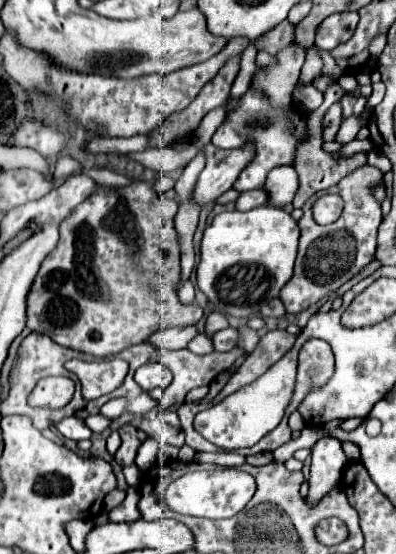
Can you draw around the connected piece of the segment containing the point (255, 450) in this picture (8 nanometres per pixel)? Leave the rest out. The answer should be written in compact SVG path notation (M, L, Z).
M283 416L281 424L279 424L273 432L269 432L265 438L261 438L259 444L255 444L253 448L239 450L239 454L249 456L249 454L259 454L259 452L273 452L275 448L279 448L279 446L283 446L285 442L289 442L289 440L291 440L291 428L287 426L287 418L289 418L289 416Z

